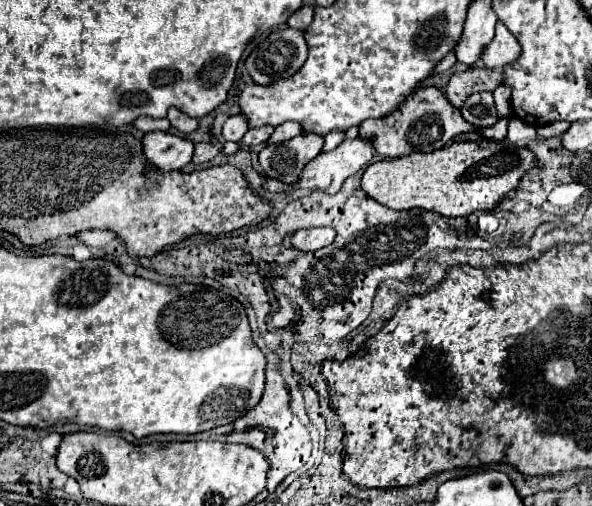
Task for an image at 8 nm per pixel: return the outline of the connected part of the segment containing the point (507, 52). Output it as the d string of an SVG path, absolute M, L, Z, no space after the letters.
M499 21L497 23L497 31L495 31L495 37L493 41L489 43L489 47L483 49L483 55L481 55L481 63L485 67L505 67L509 63L513 63L521 53L521 47L517 43L517 39L511 35L511 31Z

